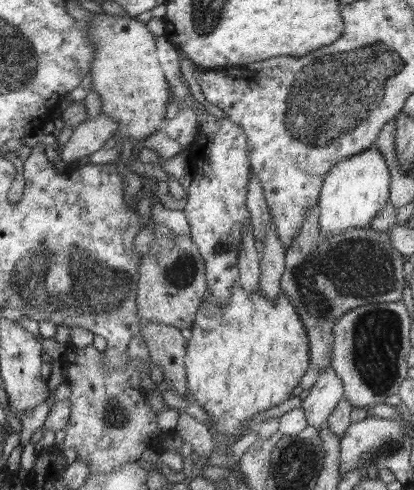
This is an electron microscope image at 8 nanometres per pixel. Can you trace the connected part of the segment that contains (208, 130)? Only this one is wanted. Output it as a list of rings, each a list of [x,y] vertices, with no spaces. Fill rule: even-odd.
[[[164,36],[157,37],[157,44],[161,62],[165,64],[166,76],[174,89],[174,103],[169,105],[168,116],[174,117],[181,112],[179,105],[185,105],[196,114],[199,123],[196,139],[184,150],[188,157],[192,182],[183,212],[191,228],[190,237],[205,256],[209,299],[213,300],[214,305],[225,305],[231,298],[233,287],[238,283],[237,263],[242,230],[250,223],[251,218],[247,208],[247,187],[251,176],[247,135],[228,116],[220,120],[207,110],[203,112],[194,105],[187,82],[180,72],[181,60],[177,47]]]

